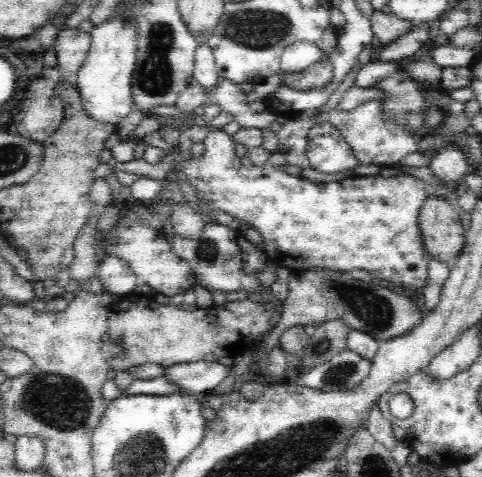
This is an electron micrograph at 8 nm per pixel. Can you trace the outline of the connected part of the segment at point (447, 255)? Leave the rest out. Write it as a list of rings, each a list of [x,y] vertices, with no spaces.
[[[440,196],[428,197],[428,200],[420,208],[420,235],[427,255],[435,260],[446,262],[451,268],[456,264],[458,257],[464,248],[464,228],[462,228],[459,212],[455,206],[448,204]]]

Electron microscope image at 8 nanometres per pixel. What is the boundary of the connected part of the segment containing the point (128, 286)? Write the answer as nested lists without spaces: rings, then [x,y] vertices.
[[[108,256],[98,266],[97,278],[106,291],[117,296],[133,292],[134,287],[138,284],[136,275],[130,271],[126,262],[114,256]]]

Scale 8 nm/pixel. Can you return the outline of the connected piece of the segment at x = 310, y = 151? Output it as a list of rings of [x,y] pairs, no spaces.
[[[329,122],[314,125],[308,132],[306,155],[309,168],[334,174],[358,168],[358,159],[338,129]]]

